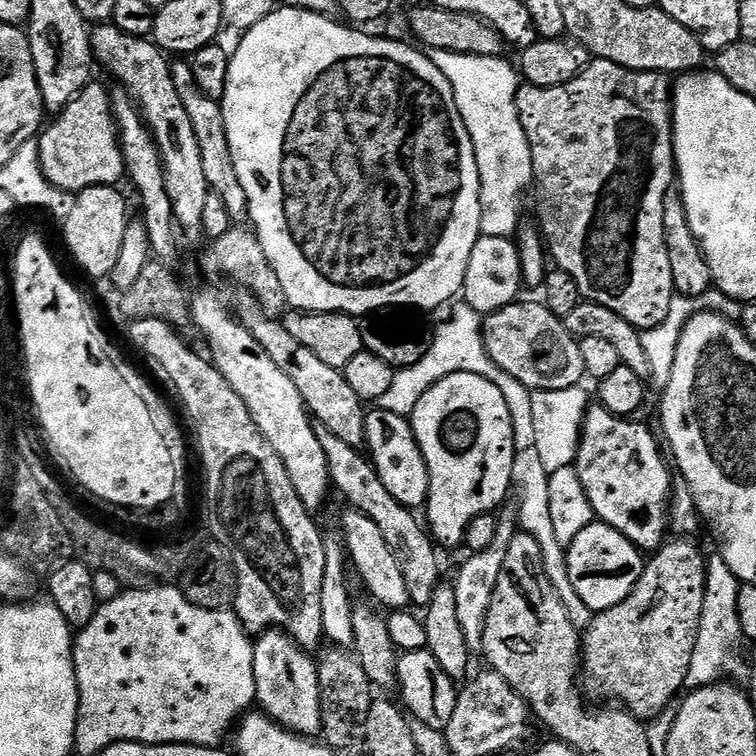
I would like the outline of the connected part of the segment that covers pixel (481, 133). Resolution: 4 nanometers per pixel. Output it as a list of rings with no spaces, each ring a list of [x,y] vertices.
[[[438,52],[431,59],[434,62],[434,66],[438,66],[438,70],[442,70],[442,74],[446,74],[446,82],[450,82],[450,86],[454,90],[454,102],[458,106],[458,114],[462,114],[462,122],[466,126],[466,130],[470,134],[472,145],[474,146],[474,154],[478,162],[478,174],[480,175],[480,205],[484,207],[482,210],[482,218],[480,219],[480,234],[481,236],[493,236],[494,238],[502,238],[503,236],[509,238],[515,237],[522,224],[522,221],[520,221],[520,195],[527,188],[529,191],[530,185],[533,183],[532,155],[530,154],[530,146],[526,138],[526,130],[522,126],[520,115],[518,114],[518,106],[516,105],[516,91],[522,86],[521,77],[513,65],[511,68],[507,64],[507,59],[499,56],[459,56],[453,52]]]

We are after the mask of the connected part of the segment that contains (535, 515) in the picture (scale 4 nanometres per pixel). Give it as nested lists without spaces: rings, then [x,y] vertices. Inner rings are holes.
[[[535,447],[516,453],[512,483],[516,486],[524,484],[524,489],[520,492],[520,504],[518,503],[519,531],[530,534],[534,538],[534,542],[538,542],[542,552],[544,573],[550,586],[554,586],[554,594],[558,594],[572,625],[577,630],[583,630],[592,621],[594,614],[590,610],[590,606],[586,606],[586,602],[582,602],[582,598],[578,598],[578,590],[574,590],[574,582],[570,582],[568,554],[564,545],[558,542],[557,535],[554,534],[553,519],[550,518],[550,482],[548,478],[549,473],[546,466],[542,466],[542,458]]]

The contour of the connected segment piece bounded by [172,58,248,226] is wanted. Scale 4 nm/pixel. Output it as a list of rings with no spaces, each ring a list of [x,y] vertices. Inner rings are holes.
[[[180,58],[172,64],[172,77],[174,86],[178,89],[178,98],[182,98],[182,106],[194,126],[194,135],[198,137],[198,150],[202,154],[202,166],[206,170],[208,187],[211,191],[218,192],[222,202],[226,202],[226,210],[230,210],[233,225],[243,225],[248,220],[248,199],[246,190],[242,190],[242,182],[238,182],[238,174],[234,170],[220,101],[206,98],[206,94],[202,92],[197,79],[194,78],[194,70],[187,59]]]

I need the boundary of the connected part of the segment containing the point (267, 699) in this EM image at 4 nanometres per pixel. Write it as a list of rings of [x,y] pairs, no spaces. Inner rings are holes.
[[[269,630],[255,637],[254,686],[259,711],[271,716],[286,730],[309,738],[322,733],[322,698],[318,690],[317,661],[305,649],[299,648],[286,632]]]

